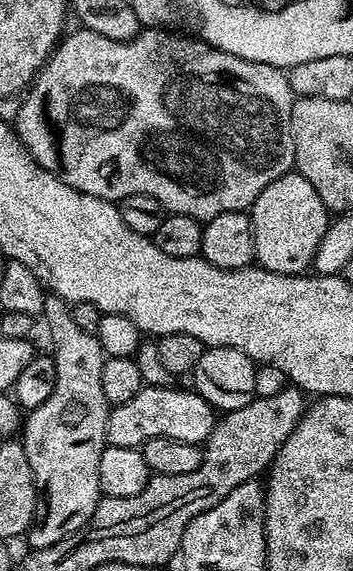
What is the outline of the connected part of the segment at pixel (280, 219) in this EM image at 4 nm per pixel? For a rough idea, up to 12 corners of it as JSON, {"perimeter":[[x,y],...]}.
{"perimeter":[[291,170],[255,198],[256,263],[300,276],[329,229],[315,186]]}

